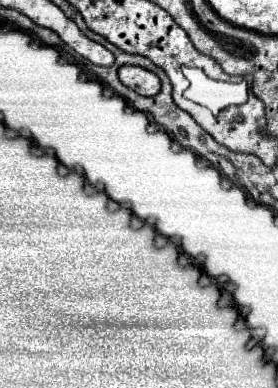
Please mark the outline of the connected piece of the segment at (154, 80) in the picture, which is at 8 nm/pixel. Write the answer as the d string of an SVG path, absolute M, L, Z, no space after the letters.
M123 66L119 70L119 80L141 96L155 96L161 90L159 78L141 66Z

